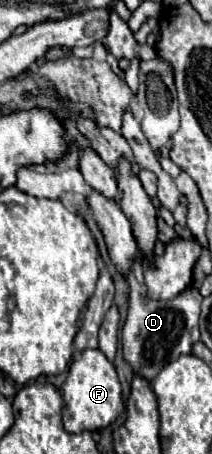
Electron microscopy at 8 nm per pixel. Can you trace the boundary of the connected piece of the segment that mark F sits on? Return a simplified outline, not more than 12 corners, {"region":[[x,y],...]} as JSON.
{"region":[[83,350],[63,384],[67,432],[121,416],[121,384],[99,350]]}

